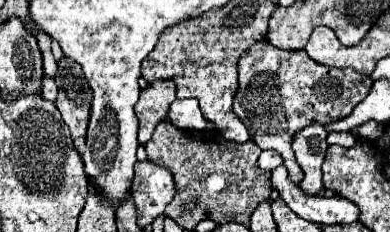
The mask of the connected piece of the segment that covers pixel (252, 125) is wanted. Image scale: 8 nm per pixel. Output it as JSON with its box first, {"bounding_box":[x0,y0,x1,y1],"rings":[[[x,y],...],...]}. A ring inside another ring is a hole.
{"bounding_box":[233,41,371,185],"rings":[[[261,41],[253,45],[239,61],[239,91],[235,95],[233,111],[245,123],[251,139],[261,149],[275,149],[281,153],[289,179],[299,185],[305,173],[293,157],[293,133],[311,123],[326,125],[347,117],[353,107],[369,95],[371,85],[371,77],[361,75],[355,69],[325,67],[313,61],[303,49],[283,51]]]}

